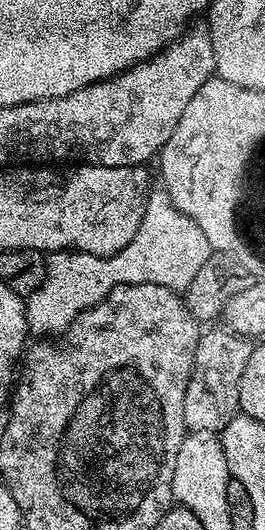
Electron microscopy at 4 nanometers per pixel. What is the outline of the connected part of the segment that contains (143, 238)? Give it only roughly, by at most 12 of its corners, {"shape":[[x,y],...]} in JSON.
{"shape":[[164,189],[118,253],[53,251],[28,329],[56,337],[123,283],[186,289],[206,233]]}

